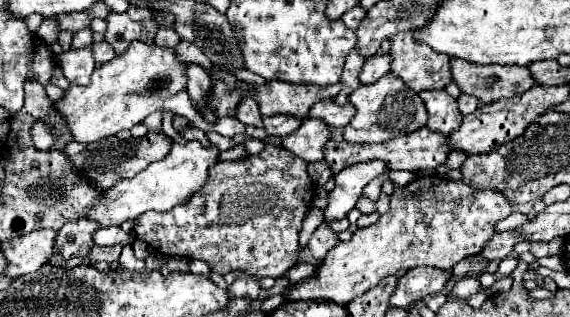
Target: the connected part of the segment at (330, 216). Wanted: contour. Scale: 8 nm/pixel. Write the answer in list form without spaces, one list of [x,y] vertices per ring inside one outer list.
[[[381,159],[355,163],[339,171],[335,175],[337,187],[329,193],[329,205],[325,207],[325,221],[343,219],[359,201],[363,187],[371,179],[385,175],[385,173],[389,173],[389,167]]]

